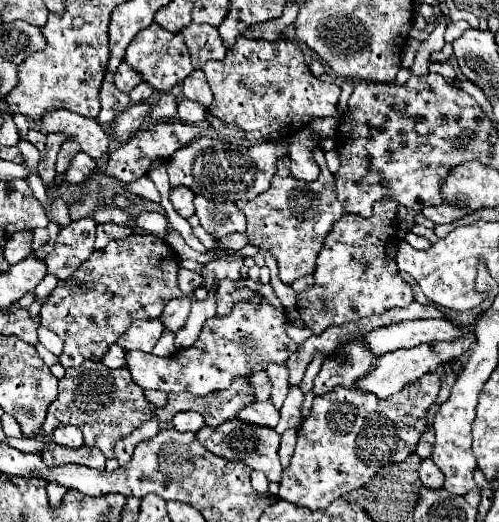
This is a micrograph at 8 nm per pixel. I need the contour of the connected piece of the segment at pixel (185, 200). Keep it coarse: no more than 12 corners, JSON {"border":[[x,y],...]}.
{"border":[[188,187],[170,191],[178,215],[194,215],[194,193]]}

